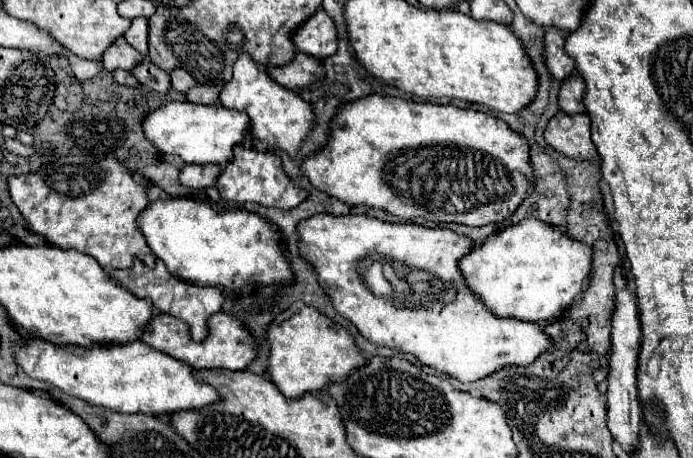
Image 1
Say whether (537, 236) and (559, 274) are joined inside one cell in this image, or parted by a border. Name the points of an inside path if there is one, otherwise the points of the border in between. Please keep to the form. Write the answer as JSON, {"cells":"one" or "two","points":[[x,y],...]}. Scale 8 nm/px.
{"cells":"one","points":[[564,267]]}

